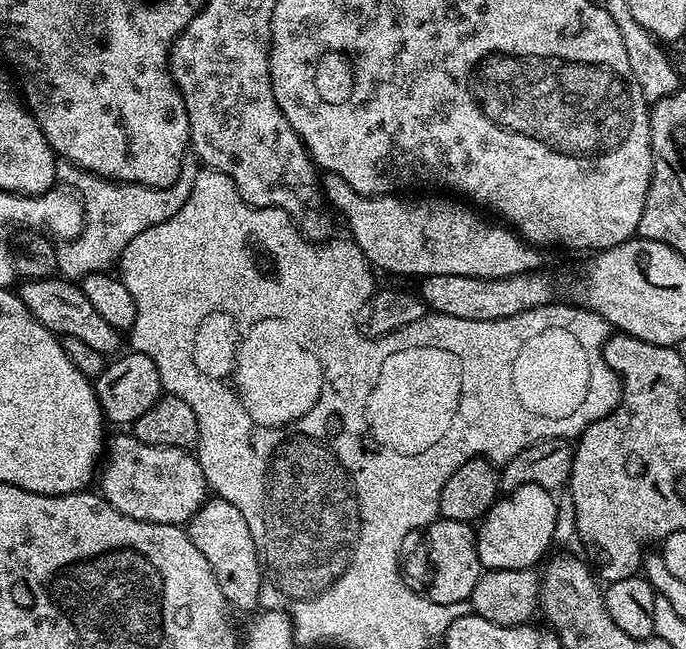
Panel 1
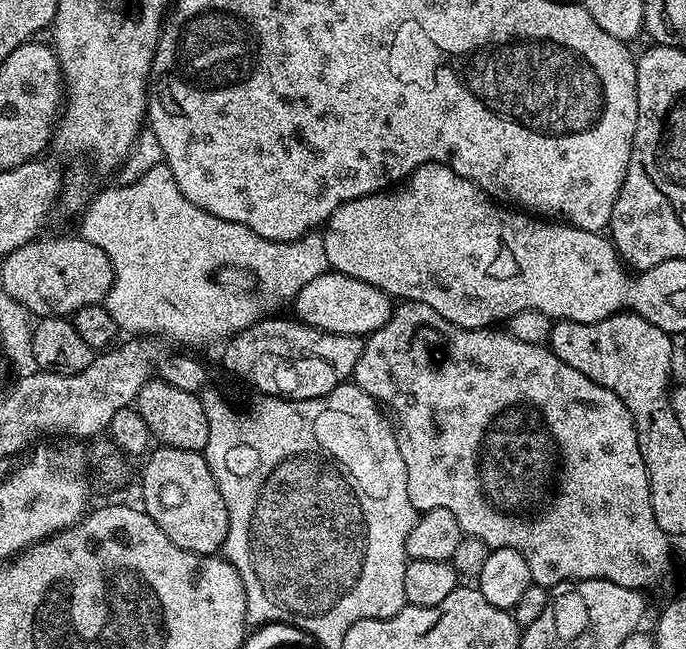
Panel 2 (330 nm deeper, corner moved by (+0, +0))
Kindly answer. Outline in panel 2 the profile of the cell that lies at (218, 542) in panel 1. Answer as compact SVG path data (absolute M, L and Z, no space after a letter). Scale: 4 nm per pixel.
M156 446L147 453L144 462L144 473L140 476L142 507L158 522L158 530L174 546L182 546L182 550L195 556L217 555L226 540L228 511L204 453Z

